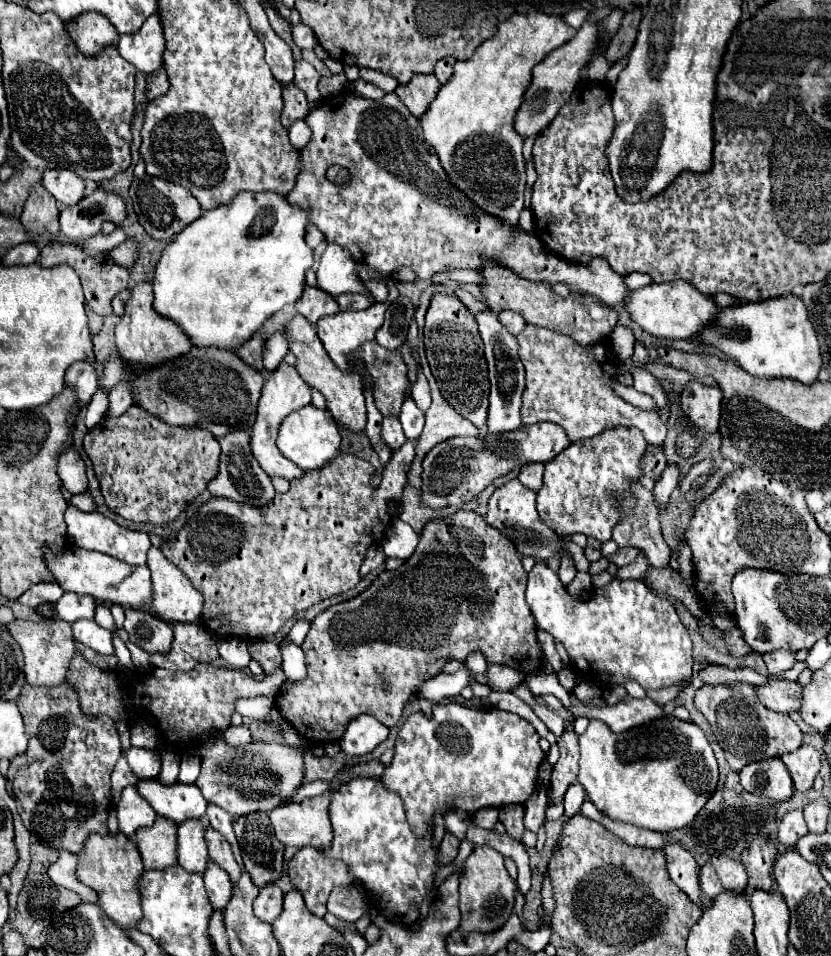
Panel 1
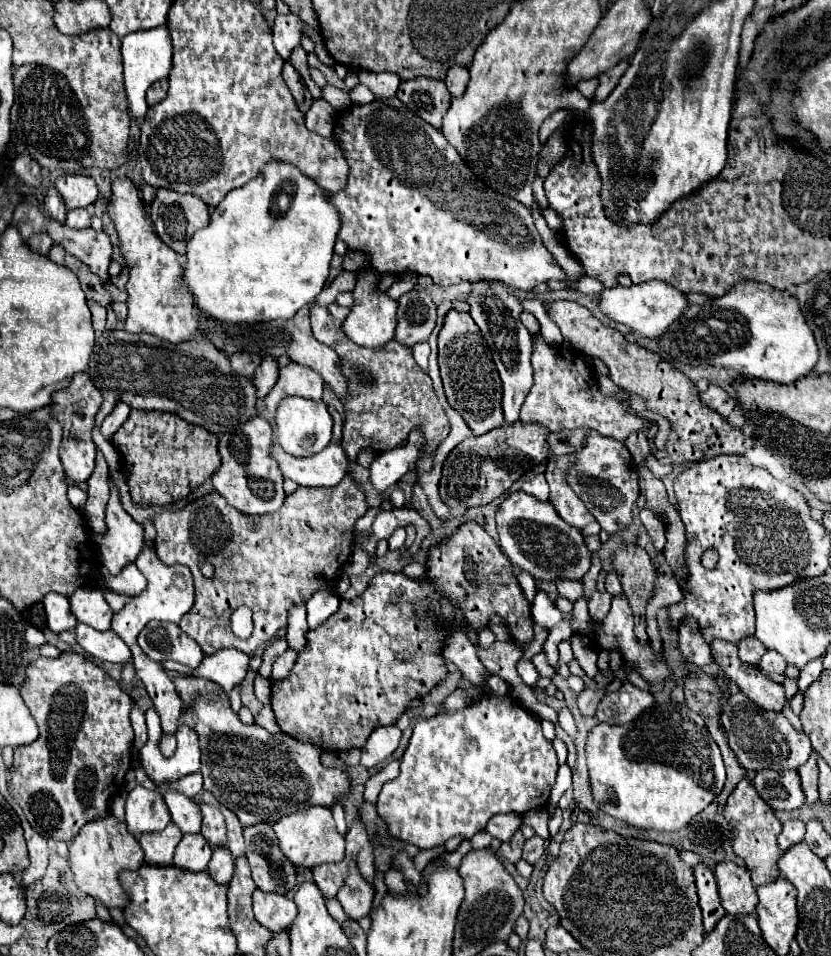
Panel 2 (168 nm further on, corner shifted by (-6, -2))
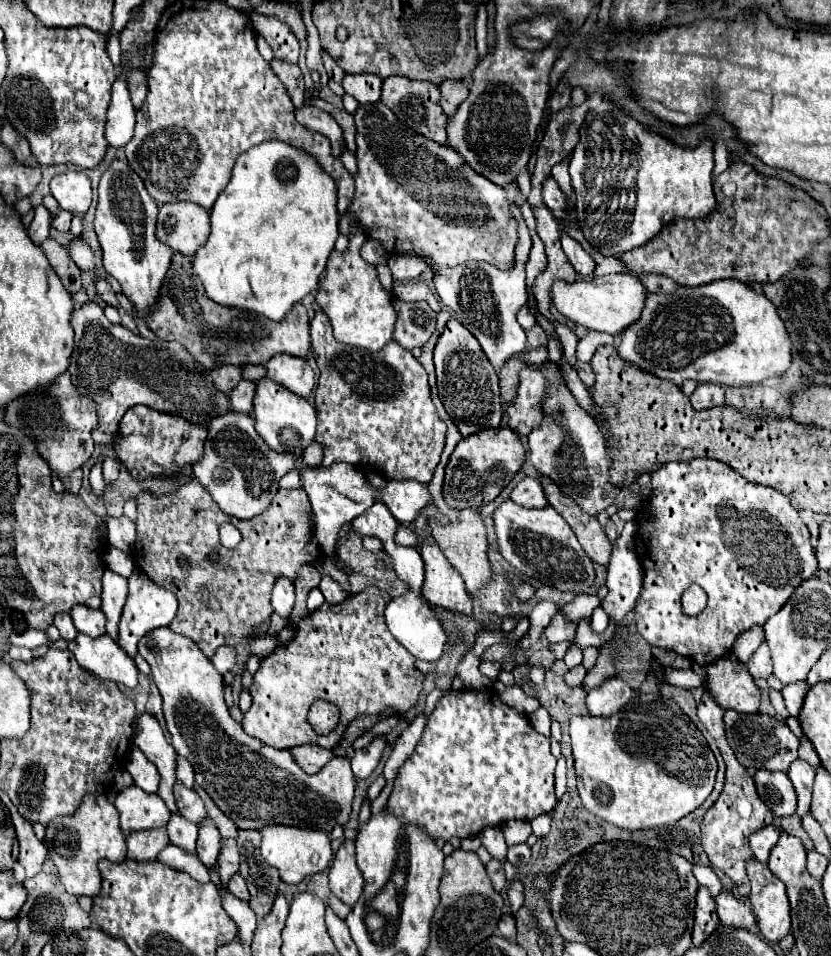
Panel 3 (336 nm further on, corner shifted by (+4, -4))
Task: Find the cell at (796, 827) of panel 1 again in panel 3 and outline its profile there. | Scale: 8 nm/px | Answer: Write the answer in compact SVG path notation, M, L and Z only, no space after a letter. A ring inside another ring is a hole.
M764 826L760 830L756 830L752 834L752 840L750 840L750 848L754 852L754 858L758 862L768 862L768 856L770 856L770 850L772 846L776 844L780 832L774 828L774 826Z

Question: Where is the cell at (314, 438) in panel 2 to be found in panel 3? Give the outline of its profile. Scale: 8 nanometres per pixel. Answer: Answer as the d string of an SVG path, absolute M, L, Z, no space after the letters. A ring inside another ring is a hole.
M268 376L256 380L256 396L254 396L254 420L258 434L268 442L268 446L282 454L292 454L294 458L300 458L304 454L304 448L312 444L316 434L316 410L312 404L308 404L306 398L296 396L288 388L276 384Z

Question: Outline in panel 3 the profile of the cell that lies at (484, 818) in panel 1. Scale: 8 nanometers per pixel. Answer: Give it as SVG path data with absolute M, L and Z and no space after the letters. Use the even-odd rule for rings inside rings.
M486 828L478 836L482 840L482 846L490 852L492 858L506 860L506 850L508 848L506 848L506 842L504 842L504 836L502 836L502 830L500 828Z

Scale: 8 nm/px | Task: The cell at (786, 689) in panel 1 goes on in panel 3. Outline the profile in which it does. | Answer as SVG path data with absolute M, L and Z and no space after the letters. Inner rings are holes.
M732 654L706 666L708 692L724 710L754 714L760 708L760 688L748 674L746 664Z

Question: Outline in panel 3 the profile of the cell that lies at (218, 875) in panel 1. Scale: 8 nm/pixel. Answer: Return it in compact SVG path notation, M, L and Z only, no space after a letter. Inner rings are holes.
M206 818L198 824L198 860L202 860L206 866L214 866L218 852L222 848L222 836L216 830L216 824Z

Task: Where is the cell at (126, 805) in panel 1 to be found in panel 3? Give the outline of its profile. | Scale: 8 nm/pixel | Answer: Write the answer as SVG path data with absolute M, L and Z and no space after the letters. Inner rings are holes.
M132 784L116 796L116 808L120 812L120 826L124 834L134 830L150 830L166 826L170 810L158 794L148 794L140 786Z

